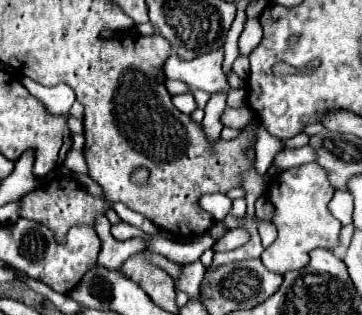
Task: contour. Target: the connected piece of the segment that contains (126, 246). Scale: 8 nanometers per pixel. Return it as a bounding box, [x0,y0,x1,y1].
[95,217,145,269]

